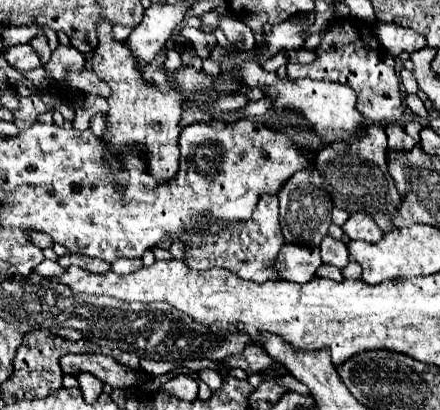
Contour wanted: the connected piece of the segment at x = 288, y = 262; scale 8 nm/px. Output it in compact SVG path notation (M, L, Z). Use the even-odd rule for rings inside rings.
M286 243L276 261L282 279L294 283L308 283L320 265L322 259L318 247L298 247L296 243Z

